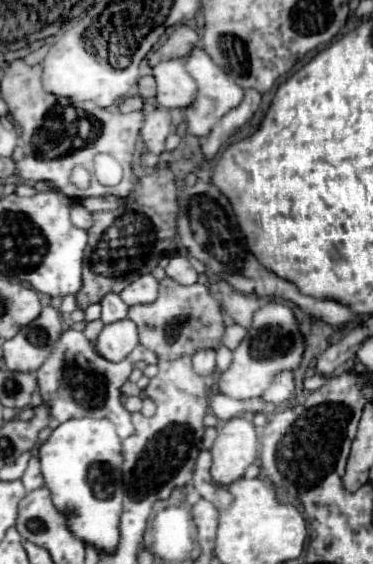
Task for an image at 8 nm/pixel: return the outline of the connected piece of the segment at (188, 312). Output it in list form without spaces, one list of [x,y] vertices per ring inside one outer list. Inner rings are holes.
[[[170,278],[160,282],[160,294],[152,304],[132,306],[130,314],[126,316],[138,326],[138,340],[142,346],[152,350],[158,358],[180,358],[184,354],[192,356],[200,348],[214,348],[222,346],[224,334],[224,314],[218,302],[210,296],[204,284],[182,286]]]

